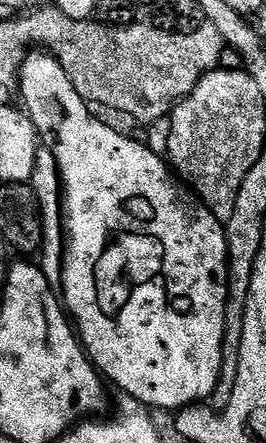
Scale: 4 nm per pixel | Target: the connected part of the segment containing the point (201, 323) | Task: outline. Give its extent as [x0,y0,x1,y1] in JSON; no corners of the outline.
[18,50,227,410]

